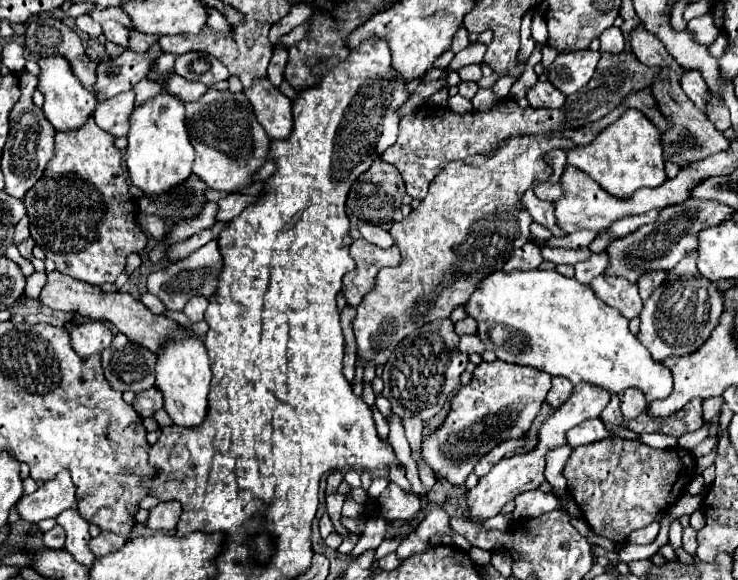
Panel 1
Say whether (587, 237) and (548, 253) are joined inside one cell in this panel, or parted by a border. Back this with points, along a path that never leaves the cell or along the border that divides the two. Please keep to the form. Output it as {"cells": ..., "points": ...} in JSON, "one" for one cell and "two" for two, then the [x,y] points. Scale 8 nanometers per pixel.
{"cells":"two","points":[[546,246],[551,248],[555,247],[570,249],[588,247]]}

